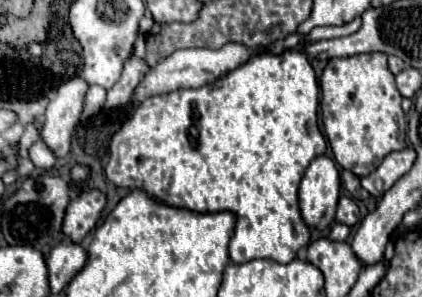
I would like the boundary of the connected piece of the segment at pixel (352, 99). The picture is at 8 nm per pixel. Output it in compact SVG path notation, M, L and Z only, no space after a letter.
M355 54L351 58L327 60L321 74L321 120L325 136L331 144L335 162L351 170L355 176L369 176L381 160L395 150L405 148L405 112L401 110L401 94L395 86L395 76L387 66L387 54Z

